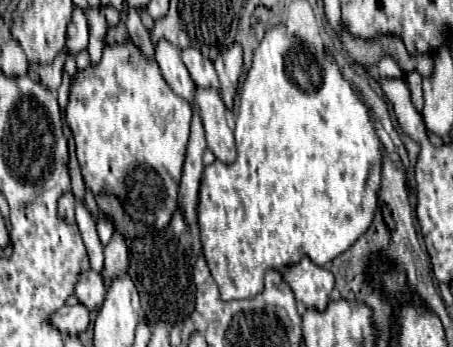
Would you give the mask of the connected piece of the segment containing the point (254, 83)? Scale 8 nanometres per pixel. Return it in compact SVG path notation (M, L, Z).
M285 25L271 27L259 47L253 53L253 65L247 73L243 91L241 91L241 111L237 117L237 127L235 127L235 143L237 143L237 159L233 163L221 163L215 161L209 167L205 167L203 177L201 177L201 193L199 193L199 203L197 203L197 223L199 223L199 237L201 237L201 253L207 261L207 267L221 291L223 301L233 301L233 299L245 299L261 293L263 287L263 277L267 271L275 269L287 269L289 265L297 263L303 255L313 259L317 265L327 265L331 263L337 255L347 251L371 225L371 219L377 209L377 193L379 193L379 183L381 183L381 143L375 133L375 129L369 123L369 107L367 103L357 95L353 85L345 81L341 75L335 59L331 53L315 53L311 45L307 45L301 39L289 37L285 33Z

